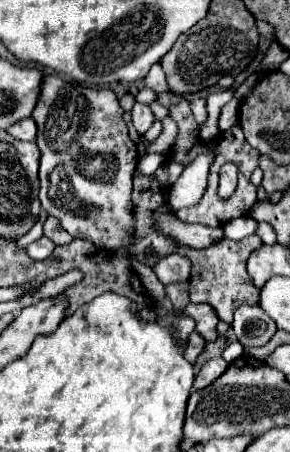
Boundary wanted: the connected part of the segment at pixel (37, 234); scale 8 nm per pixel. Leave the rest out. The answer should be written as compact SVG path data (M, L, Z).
M41 211L38 222L17 242L18 248L25 248L29 243L43 236L43 224L48 217L46 211Z

